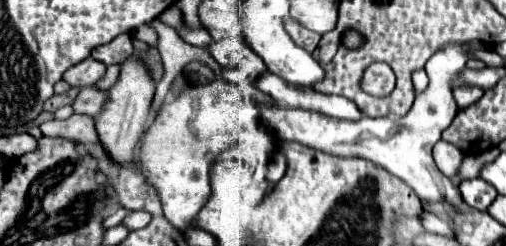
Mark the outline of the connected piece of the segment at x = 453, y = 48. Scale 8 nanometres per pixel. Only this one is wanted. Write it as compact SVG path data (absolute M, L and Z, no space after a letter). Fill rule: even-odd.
M481 41L449 43L449 45L441 47L437 53L433 53L431 61L427 61L427 65L425 65L425 71L431 79L429 87L421 95L415 97L411 111L403 117L377 117L377 119L361 117L359 121L341 121L341 119L333 119L323 113L315 113L315 111L307 111L307 109L285 109L279 105L265 105L265 103L249 101L249 105L253 103L253 115L257 117L259 125L265 127L269 133L263 131L263 151L243 153L239 157L241 157L241 161L247 161L249 167L263 167L275 151L275 139L271 137L271 135L275 135L277 139L297 141L301 145L319 149L329 155L369 159L369 161L385 167L389 173L397 175L399 179L403 179L407 185L411 185L411 189L415 189L419 199L451 201L459 209L463 209L465 203L463 203L459 191L455 189L451 179L447 179L437 169L437 165L431 157L431 149L441 139L443 129L447 129L451 125L453 117L459 111L449 85L451 85L453 77L465 67L469 53L477 51L477 49L483 49Z

